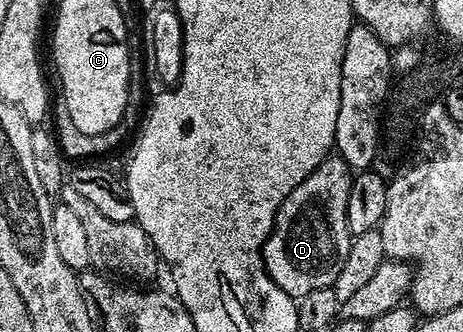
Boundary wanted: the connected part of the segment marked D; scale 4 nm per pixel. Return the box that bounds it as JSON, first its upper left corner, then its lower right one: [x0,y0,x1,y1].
[263,157,353,301]

